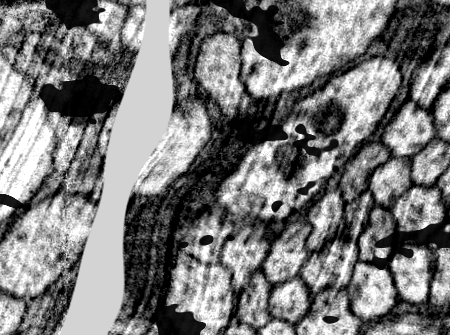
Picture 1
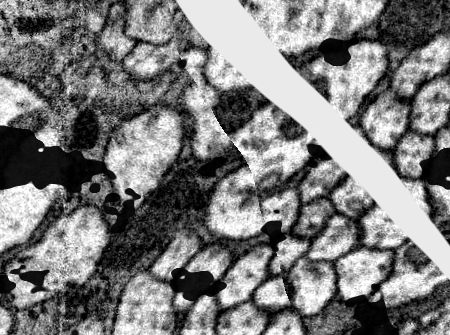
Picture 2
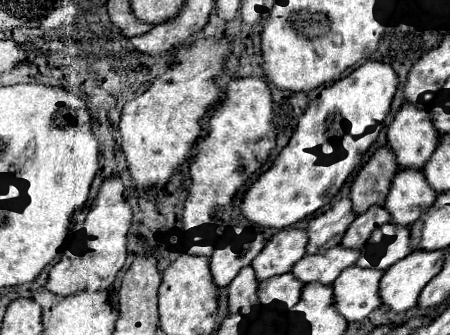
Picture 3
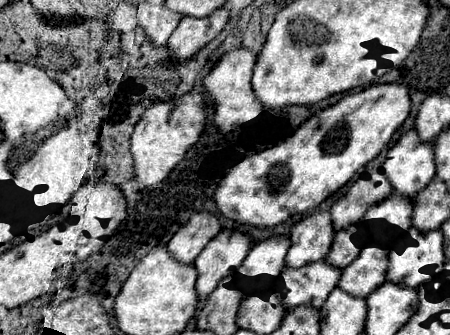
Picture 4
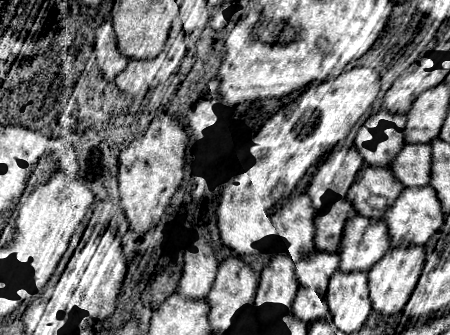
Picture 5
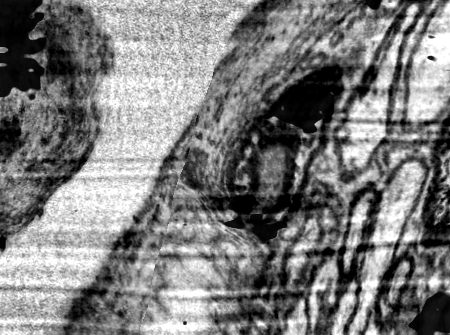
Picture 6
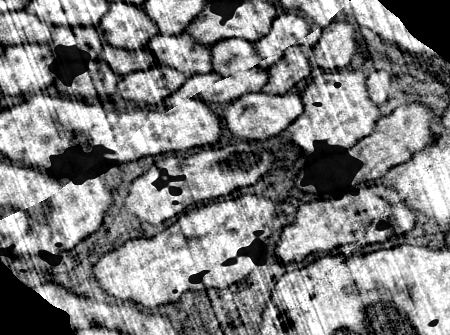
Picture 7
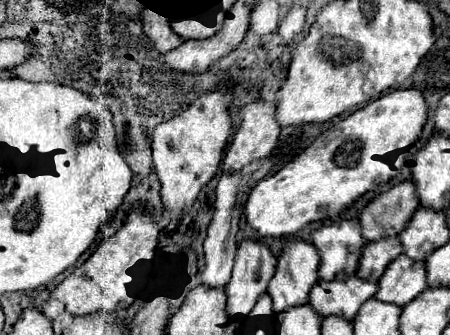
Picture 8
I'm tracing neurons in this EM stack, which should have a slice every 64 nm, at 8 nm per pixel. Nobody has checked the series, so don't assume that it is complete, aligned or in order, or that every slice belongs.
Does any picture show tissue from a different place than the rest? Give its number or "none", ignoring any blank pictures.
6

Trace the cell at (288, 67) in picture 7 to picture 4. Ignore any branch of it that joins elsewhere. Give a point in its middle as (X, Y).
(218, 315)

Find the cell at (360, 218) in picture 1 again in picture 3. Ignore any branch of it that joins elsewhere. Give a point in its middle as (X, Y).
(359, 233)

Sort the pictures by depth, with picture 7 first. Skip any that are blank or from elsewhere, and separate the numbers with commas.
7, 3, 8, 5, 2, 4, 1

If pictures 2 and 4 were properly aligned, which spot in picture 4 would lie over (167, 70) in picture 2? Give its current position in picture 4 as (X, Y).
(211, 41)

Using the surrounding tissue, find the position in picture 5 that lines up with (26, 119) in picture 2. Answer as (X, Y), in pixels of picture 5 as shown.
(36, 170)

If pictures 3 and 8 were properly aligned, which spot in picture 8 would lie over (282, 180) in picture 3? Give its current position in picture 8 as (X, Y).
(285, 184)

